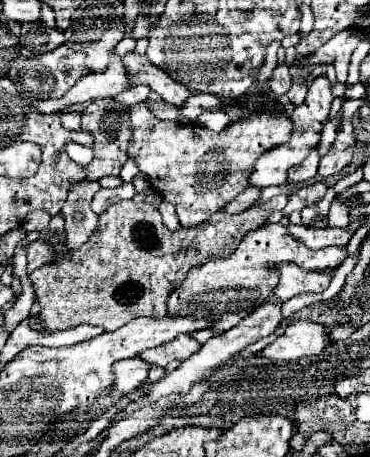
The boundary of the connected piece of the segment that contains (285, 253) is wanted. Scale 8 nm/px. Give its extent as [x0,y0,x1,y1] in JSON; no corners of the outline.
[168,223,348,331]

